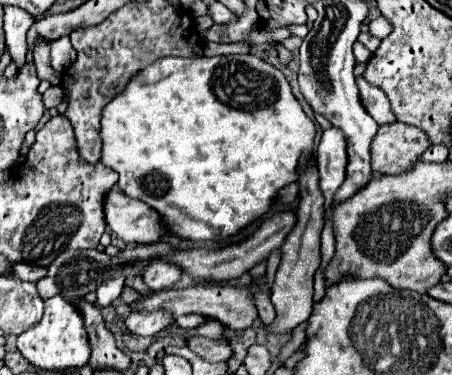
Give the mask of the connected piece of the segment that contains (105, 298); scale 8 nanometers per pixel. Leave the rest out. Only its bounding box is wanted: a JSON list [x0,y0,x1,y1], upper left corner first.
[96,277,124,307]

